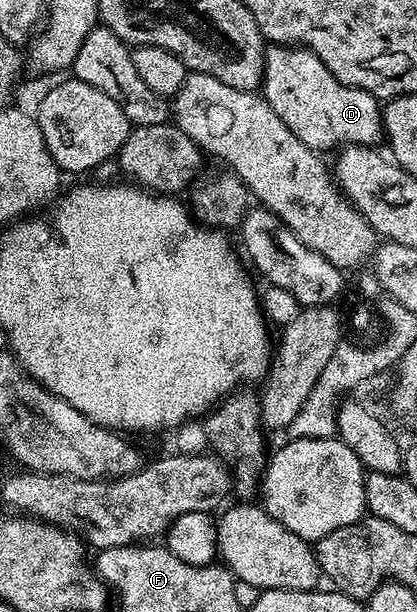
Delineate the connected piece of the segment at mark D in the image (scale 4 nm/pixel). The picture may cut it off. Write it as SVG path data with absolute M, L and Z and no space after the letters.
M272 46L264 53L264 82L262 85L262 95L265 100L268 101L268 105L274 110L274 114L278 114L278 118L282 118L282 122L286 122L286 126L294 134L294 138L298 138L306 146L315 148L317 152L324 154L327 153L327 148L331 150L339 149L341 146L347 146L350 144L363 144L365 146L376 146L385 139L384 135L384 118L382 115L381 101L377 100L375 96L372 96L366 90L361 88L351 88L349 84L340 84L338 78L334 78L334 74L330 74L330 70L326 70L326 66L320 61L317 56L306 48L299 46Z

